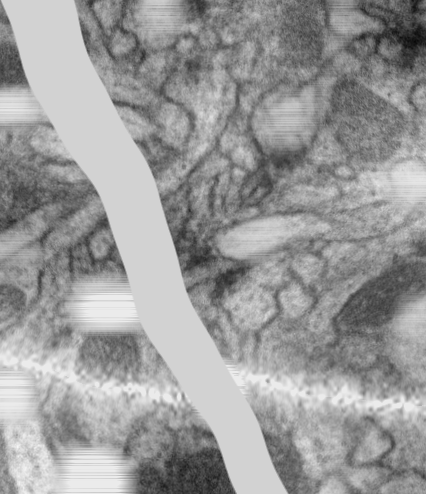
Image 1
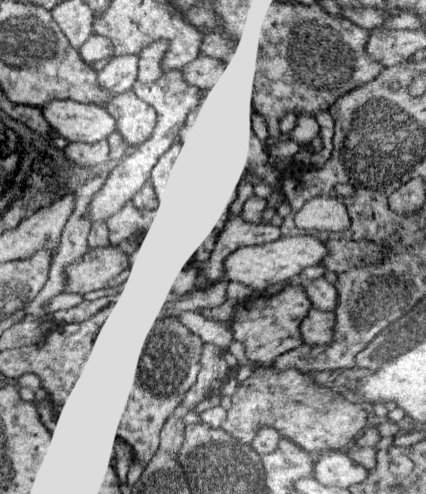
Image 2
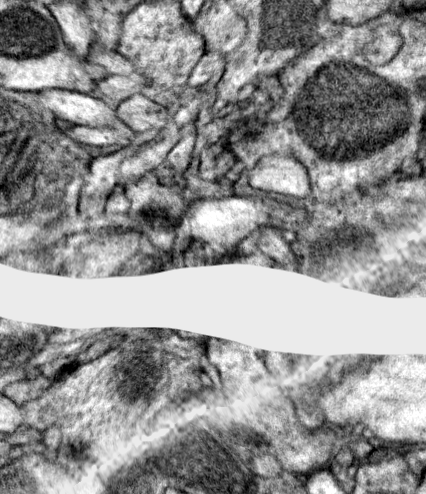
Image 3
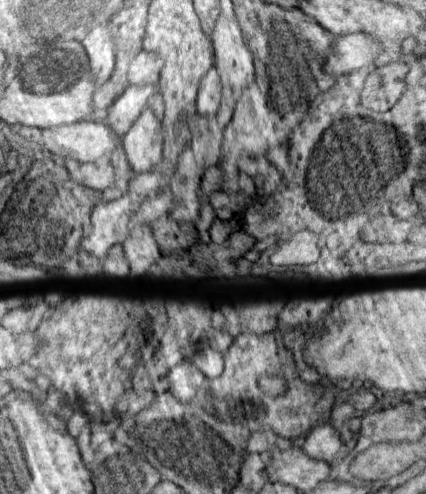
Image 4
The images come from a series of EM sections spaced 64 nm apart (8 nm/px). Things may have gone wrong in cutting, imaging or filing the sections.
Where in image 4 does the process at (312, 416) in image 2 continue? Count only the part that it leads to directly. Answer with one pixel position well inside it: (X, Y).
(235, 408)

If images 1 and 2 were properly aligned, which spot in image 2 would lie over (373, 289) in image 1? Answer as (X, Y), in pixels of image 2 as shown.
(394, 327)

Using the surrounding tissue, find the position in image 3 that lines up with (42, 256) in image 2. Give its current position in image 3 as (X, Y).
(56, 236)

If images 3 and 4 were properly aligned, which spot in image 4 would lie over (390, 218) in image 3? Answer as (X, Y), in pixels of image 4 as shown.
(388, 259)

